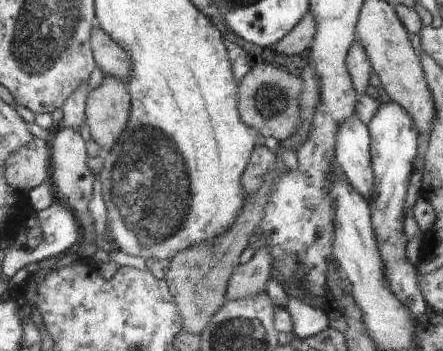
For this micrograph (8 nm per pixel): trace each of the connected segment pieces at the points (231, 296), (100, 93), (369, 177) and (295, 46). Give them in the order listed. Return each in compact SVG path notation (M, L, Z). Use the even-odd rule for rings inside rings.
M260 246L246 264L239 264L230 277L226 300L242 300L254 294L266 293L272 279L272 256L268 246Z
M104 76L103 82L90 90L85 102L85 120L92 140L105 150L112 150L131 118L131 97L126 81Z
M354 116L340 124L336 132L335 159L344 170L350 186L366 198L368 204L374 200L374 172L371 164L370 133L360 118Z
M308 11L308 14L304 14L304 18L275 44L276 52L280 52L284 56L300 54L311 47L314 34L316 34L316 22L312 18L312 12Z

